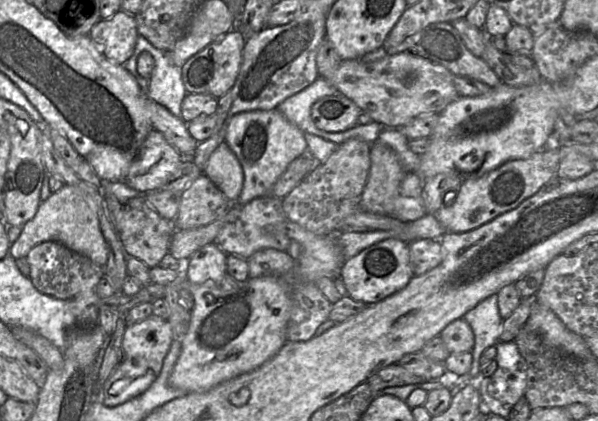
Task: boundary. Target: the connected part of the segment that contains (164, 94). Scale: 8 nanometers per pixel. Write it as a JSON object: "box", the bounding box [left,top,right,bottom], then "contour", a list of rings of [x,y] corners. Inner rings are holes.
{"box":[123,35,188,117],"contour":[[[139,35],[132,56],[123,66],[135,77],[141,90],[149,98],[167,108],[174,116],[180,117],[182,101],[188,92],[182,80],[182,68],[174,64],[169,54],[170,52],[155,48]],[[144,51],[149,52],[155,62],[149,79],[142,77],[137,71],[137,59]]]}

